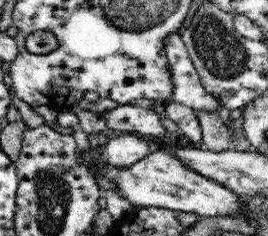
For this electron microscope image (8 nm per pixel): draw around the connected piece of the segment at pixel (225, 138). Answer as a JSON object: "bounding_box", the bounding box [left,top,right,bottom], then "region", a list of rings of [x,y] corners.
{"bounding_box":[196,111,232,150],"region":[[[196,111],[200,127],[202,128],[201,141],[198,144],[204,150],[222,150],[232,149],[231,131],[224,124],[218,114],[212,111]]]}

